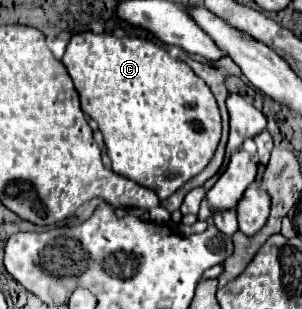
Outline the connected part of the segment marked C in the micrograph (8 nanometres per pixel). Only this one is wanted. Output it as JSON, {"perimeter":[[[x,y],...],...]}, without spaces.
{"perimeter":[[[92,32],[74,34],[62,62],[80,94],[82,110],[98,122],[116,174],[154,190],[160,200],[166,200],[208,166],[222,134],[220,110],[208,84],[198,78],[188,64],[172,58],[164,48],[150,40],[130,36],[116,38],[112,34]]]}

